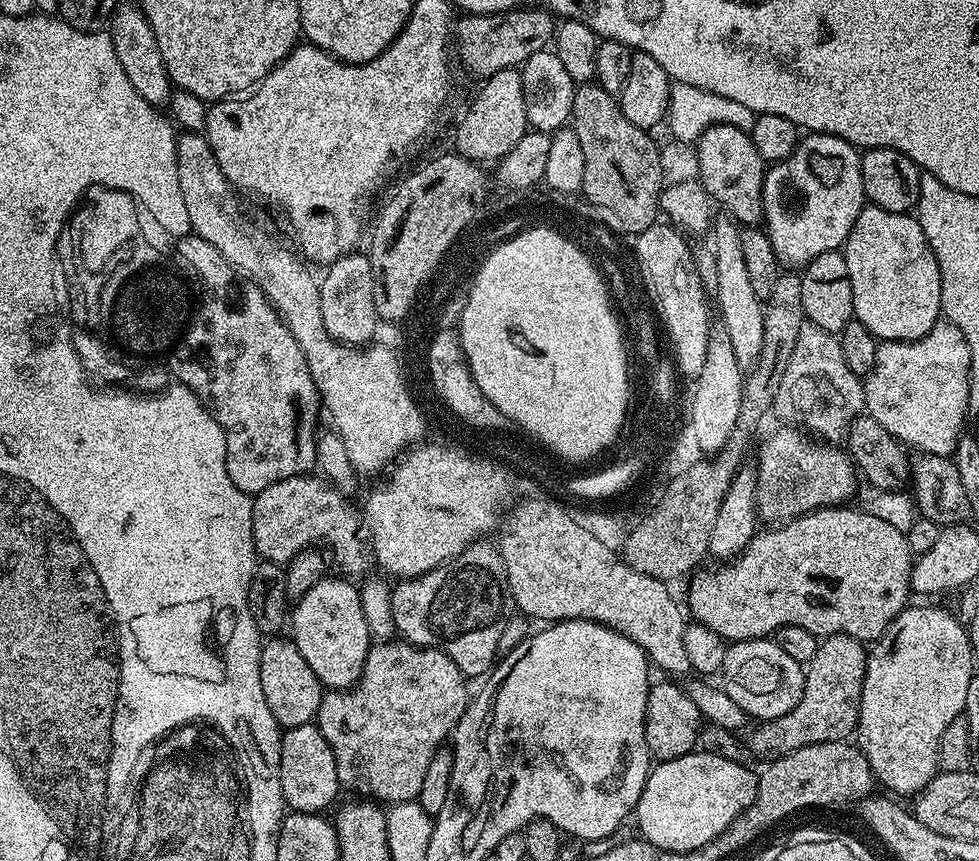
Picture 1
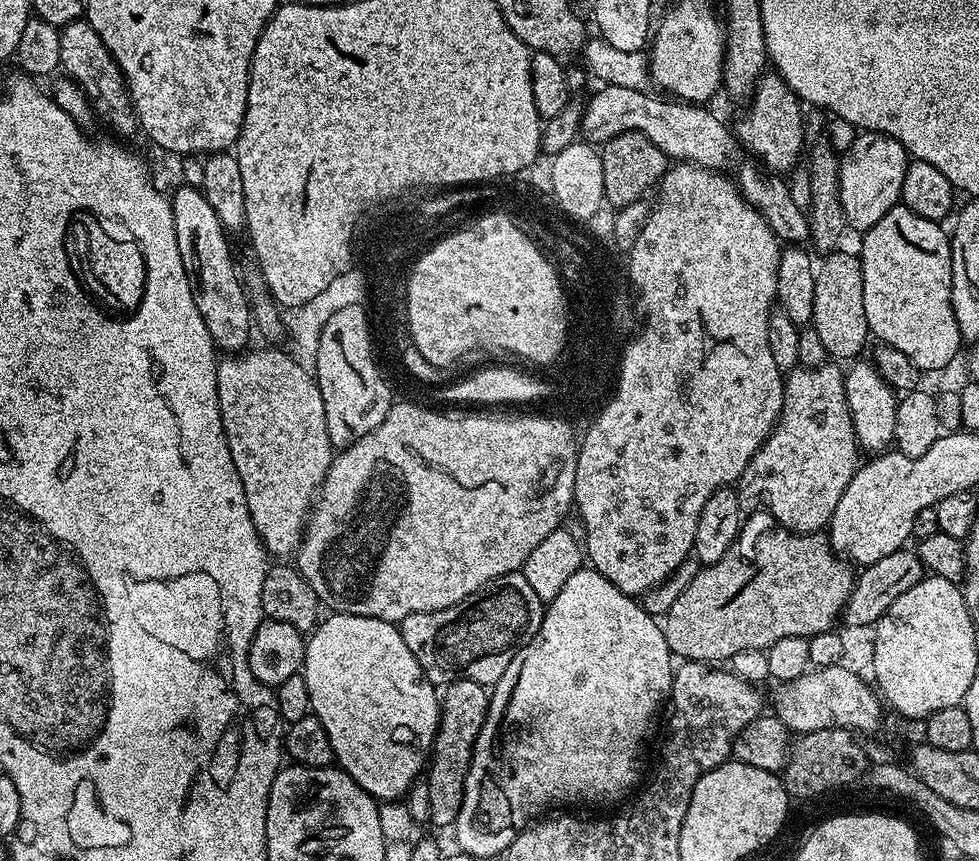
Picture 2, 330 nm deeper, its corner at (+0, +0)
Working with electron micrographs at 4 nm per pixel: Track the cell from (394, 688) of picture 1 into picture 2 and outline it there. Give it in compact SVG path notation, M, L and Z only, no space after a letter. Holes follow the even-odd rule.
M453 680L442 696L440 727L436 729L434 747L430 752L430 763L426 768L426 779L430 788L430 821L440 828L451 829L462 806L464 779L470 766L474 742L482 730L482 722L488 713L489 689L478 682Z

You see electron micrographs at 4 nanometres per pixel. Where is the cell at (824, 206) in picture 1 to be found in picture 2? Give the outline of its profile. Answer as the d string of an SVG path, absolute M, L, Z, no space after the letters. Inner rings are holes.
M861 131L857 135L854 146L850 146L850 150L840 156L840 201L849 229L857 228L857 233L863 234L874 226L874 222L878 222L878 218L882 218L882 214L901 203L902 178L906 178L909 163L910 157L902 142L890 138L885 132Z

